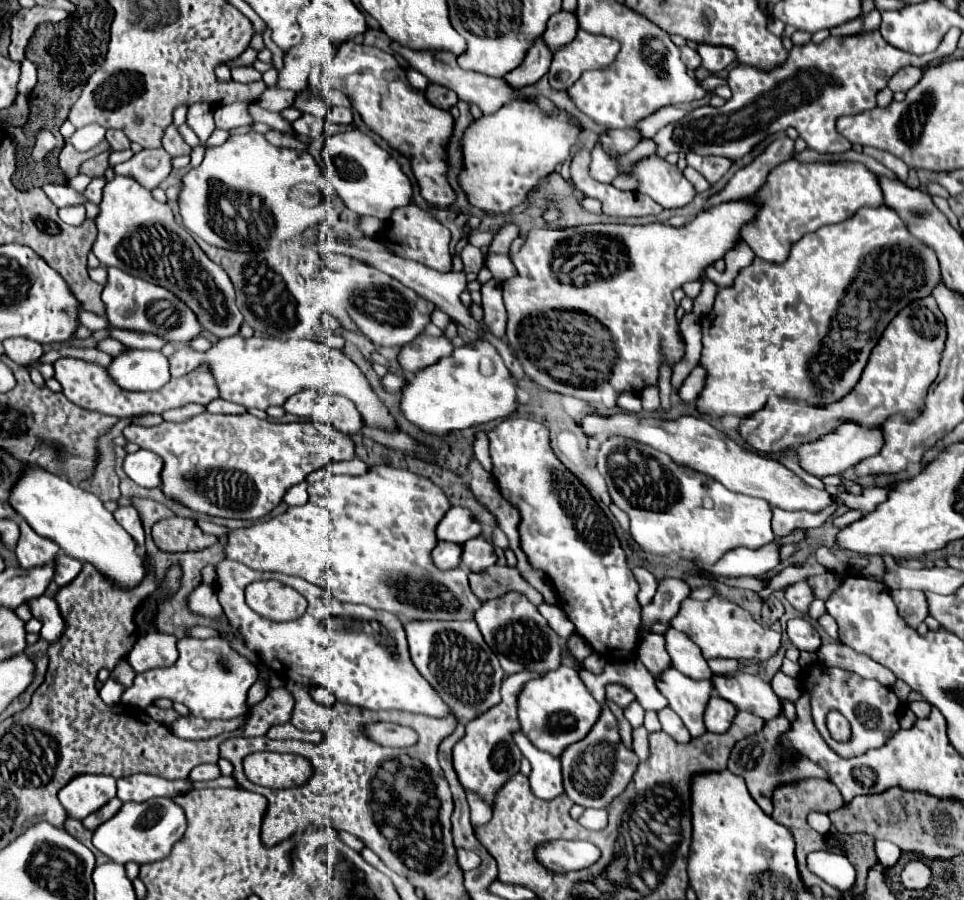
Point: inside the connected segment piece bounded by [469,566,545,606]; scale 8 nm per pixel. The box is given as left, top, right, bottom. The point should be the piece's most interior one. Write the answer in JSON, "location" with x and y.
{"location":[498,580]}

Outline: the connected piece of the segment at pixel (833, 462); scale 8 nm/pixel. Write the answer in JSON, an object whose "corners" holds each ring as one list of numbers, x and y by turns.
{"corners":[[843,424,833,434,823,436,819,442,811,442,811,444,799,446,795,450,795,454,797,454,799,466,805,472,809,472,811,476,823,478,823,476,829,476,829,474,843,474,845,470,849,470,851,466,855,466,863,458,875,456,879,452,881,442,883,442,881,430,863,430,861,426,855,426,855,424]]}

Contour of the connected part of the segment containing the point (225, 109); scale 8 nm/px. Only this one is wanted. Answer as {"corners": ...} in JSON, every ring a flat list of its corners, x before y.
{"corners":[[237,102,231,106,219,106,215,110,215,126,221,130,231,130,231,128,249,126,249,124,251,124,251,116,247,112,245,102]]}

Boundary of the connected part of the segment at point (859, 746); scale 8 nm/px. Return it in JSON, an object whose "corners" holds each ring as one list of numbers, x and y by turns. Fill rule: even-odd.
{"corners":[[813,666,803,670,803,686,811,692,811,710,817,730,821,732,823,740,831,746,831,750,835,750,841,758,853,758,863,754,865,750,879,748,899,730,897,714,901,708,901,700,895,696,891,688,879,684,877,680,865,680,847,670,837,670,837,668,823,670,823,666],[831,708,837,708,851,722,853,734,849,742,837,742,831,738,825,724,825,716]]}

